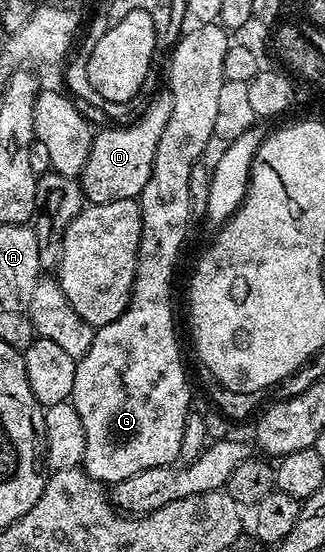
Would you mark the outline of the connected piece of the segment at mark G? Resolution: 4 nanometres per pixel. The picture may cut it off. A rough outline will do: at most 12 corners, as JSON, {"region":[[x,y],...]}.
{"region":[[191,28],[138,196],[128,307],[70,402],[105,485],[180,459],[192,406],[172,320],[190,169],[214,139],[229,32]]}

